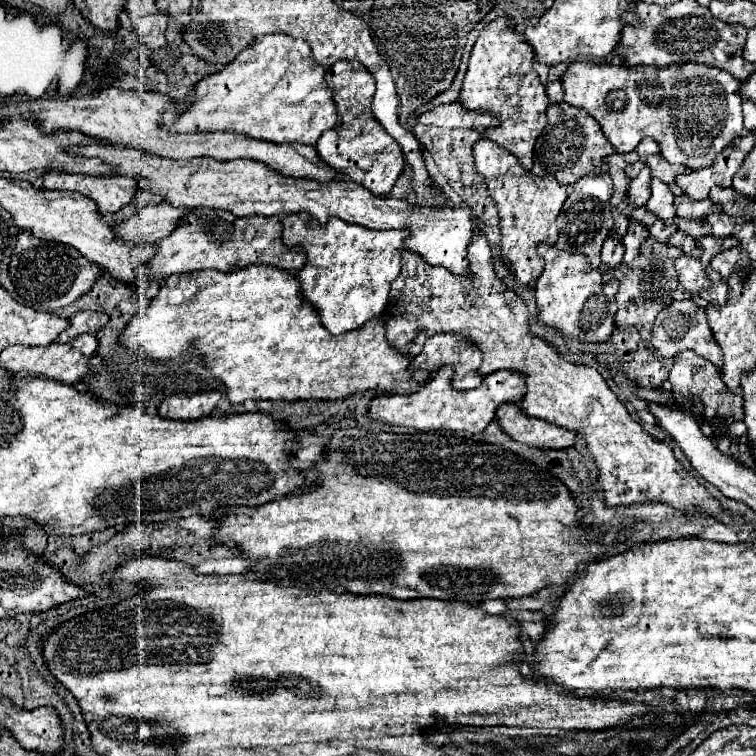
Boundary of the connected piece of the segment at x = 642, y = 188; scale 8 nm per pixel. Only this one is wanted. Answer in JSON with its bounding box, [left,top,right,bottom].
[629,166,651,204]

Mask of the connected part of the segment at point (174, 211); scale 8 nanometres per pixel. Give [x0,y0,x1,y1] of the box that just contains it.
[119,204,189,242]

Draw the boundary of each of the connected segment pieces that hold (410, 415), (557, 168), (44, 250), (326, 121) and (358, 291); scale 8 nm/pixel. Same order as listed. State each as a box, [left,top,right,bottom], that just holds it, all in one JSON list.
[[371,368,525,434],[531,102,615,184],[9,232,103,312],[171,34,337,144],[283,214,409,334]]

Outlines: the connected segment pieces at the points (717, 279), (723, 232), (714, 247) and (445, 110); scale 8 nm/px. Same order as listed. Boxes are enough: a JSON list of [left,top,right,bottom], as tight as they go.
[[699,270,727,304],[707,212,737,238],[697,234,723,268],[417,102,499,132]]

